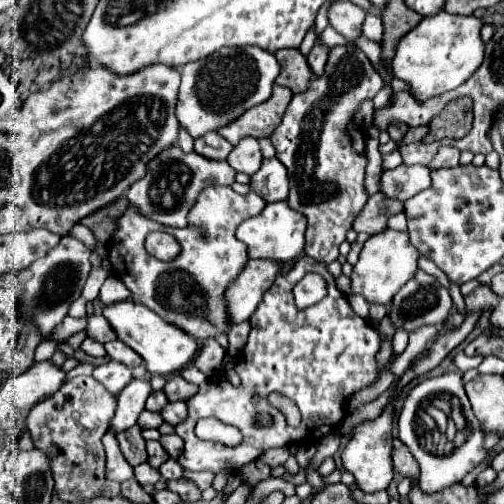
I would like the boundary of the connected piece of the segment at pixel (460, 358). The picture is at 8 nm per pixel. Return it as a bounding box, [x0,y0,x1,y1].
[455,352,483,372]

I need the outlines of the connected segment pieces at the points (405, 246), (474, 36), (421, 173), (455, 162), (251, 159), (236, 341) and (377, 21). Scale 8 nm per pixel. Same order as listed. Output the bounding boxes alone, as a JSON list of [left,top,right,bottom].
[[351,230,419,304],[391,12,485,104],[381,166,431,200],[429,146,459,170],[227,138,263,174],[229,320,251,356],[363,14,383,42]]

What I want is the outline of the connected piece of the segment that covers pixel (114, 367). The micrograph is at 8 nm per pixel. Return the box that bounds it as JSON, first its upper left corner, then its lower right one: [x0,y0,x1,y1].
[93,360,133,394]

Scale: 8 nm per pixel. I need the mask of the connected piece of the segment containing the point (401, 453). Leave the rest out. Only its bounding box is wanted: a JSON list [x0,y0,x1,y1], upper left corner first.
[393,440,419,480]

